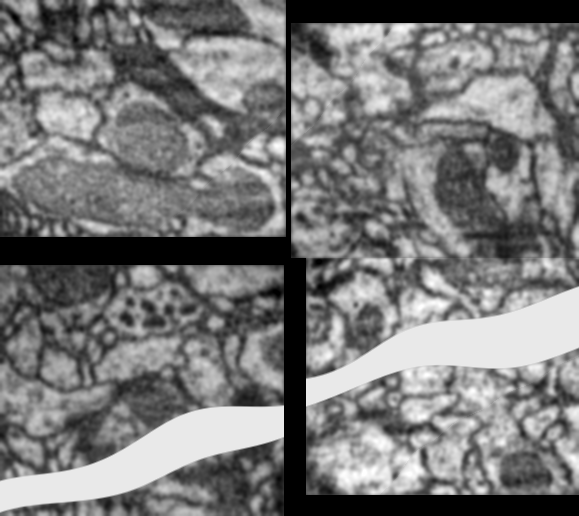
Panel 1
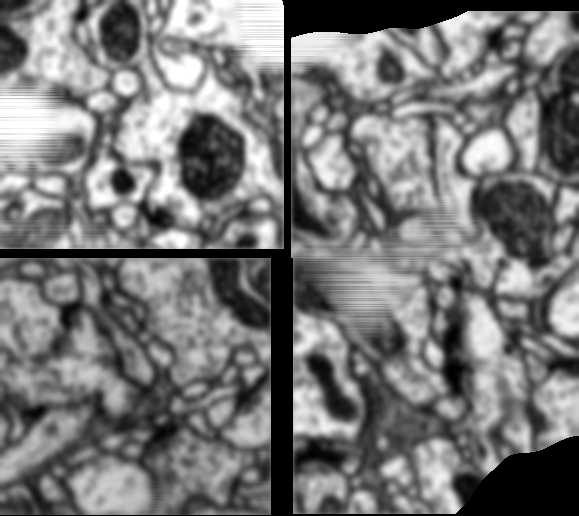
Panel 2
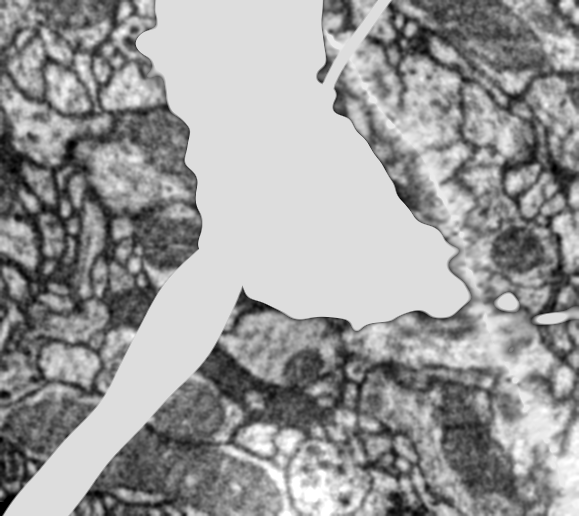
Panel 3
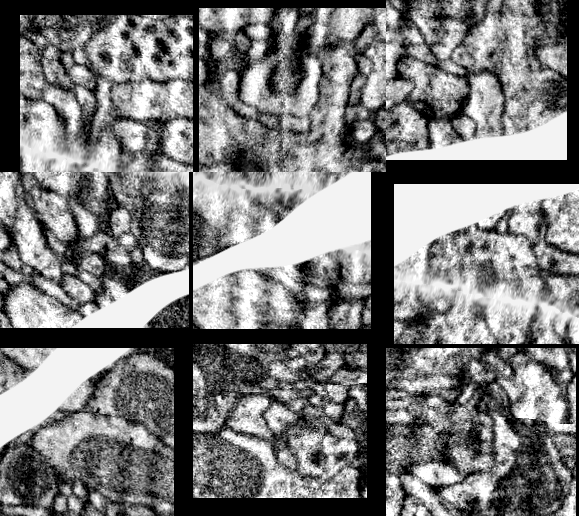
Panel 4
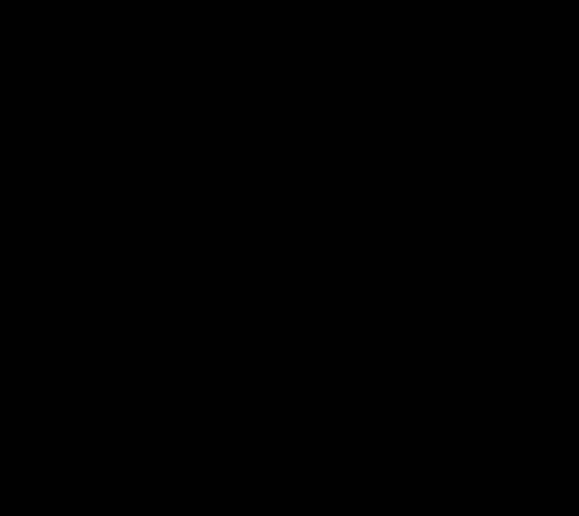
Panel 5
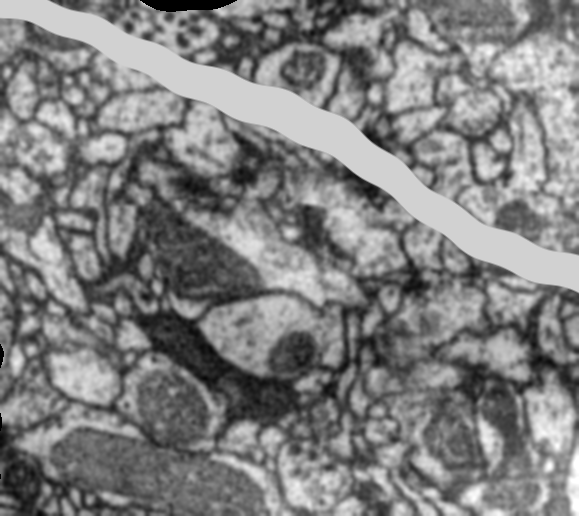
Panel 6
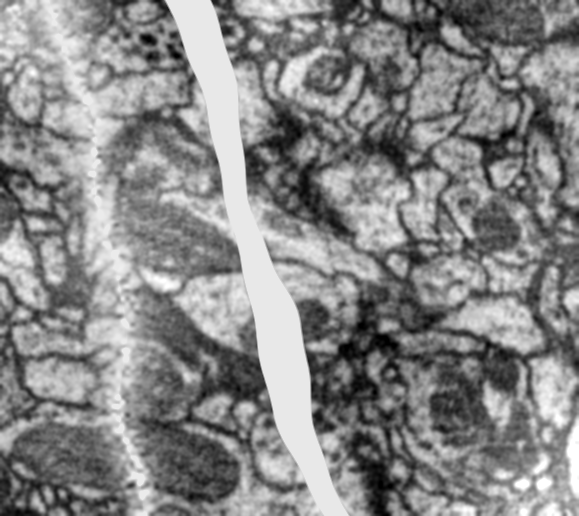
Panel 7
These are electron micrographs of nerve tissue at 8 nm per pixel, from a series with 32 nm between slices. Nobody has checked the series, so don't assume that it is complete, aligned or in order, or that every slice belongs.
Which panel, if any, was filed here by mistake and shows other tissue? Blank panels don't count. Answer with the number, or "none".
2

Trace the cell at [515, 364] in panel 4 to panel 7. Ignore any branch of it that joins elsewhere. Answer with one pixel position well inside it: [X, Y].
[554, 378]

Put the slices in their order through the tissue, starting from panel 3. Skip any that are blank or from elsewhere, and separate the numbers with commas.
3, 1, 7, 6, 4

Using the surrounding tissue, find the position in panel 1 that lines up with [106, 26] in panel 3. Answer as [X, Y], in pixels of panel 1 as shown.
[102, 299]

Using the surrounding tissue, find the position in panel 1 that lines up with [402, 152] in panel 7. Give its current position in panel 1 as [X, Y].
[398, 421]

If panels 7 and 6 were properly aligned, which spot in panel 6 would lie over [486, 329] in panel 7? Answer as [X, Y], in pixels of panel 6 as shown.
[480, 360]

